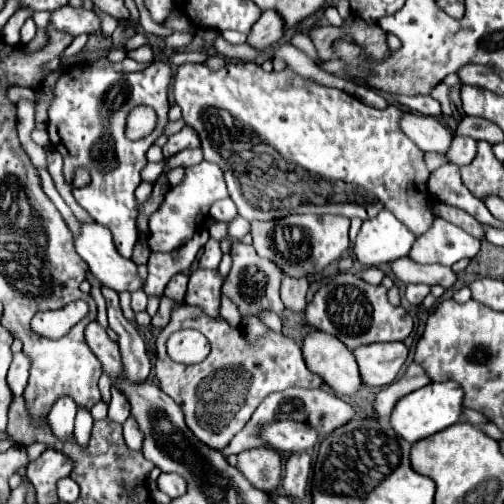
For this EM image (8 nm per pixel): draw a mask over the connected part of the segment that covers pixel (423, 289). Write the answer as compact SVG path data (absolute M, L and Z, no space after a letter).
M407 285L405 289L405 297L411 305L419 305L429 293L429 285Z

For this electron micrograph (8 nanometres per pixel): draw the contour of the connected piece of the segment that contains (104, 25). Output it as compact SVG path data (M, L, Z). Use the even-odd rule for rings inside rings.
M93 5L93 11L99 15L99 19L101 19L101 29L103 29L103 33L105 35L111 35L115 29L117 29L117 21L111 17L111 15L107 15L107 13L103 13L97 5Z

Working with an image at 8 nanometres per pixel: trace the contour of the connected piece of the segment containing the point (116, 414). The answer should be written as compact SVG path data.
M111 387L111 403L109 403L109 419L113 423L123 425L129 419L129 407L127 407L127 399L123 399L123 395L119 395L119 391L115 391L115 387Z

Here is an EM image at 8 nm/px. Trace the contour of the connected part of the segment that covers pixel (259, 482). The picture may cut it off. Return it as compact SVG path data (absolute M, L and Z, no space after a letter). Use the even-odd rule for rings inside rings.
M255 447L237 455L237 469L257 489L275 493L281 479L281 457L269 447Z

